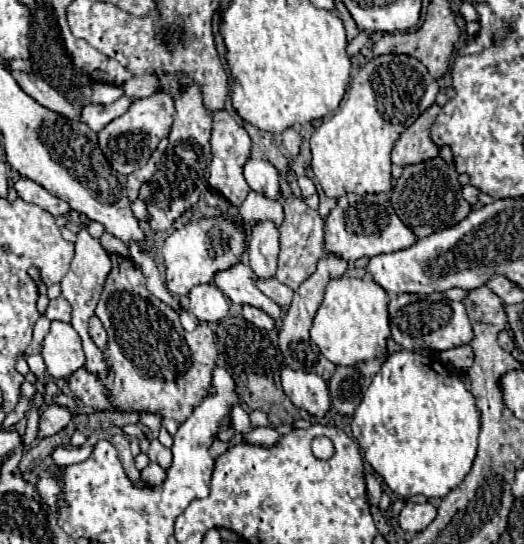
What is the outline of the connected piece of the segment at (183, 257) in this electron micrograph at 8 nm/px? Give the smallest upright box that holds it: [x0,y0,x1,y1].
[165,216,247,296]

